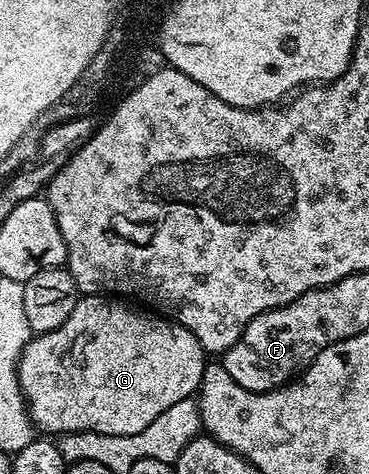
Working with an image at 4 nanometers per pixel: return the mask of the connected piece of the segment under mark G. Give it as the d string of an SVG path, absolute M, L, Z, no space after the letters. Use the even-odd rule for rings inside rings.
M83 295L76 302L76 310L68 314L60 327L31 335L18 359L18 381L30 421L39 433L140 434L140 430L156 422L168 406L176 406L176 402L189 400L197 393L202 385L208 354L200 346L196 334L175 320L145 311L137 312L126 304L129 303L115 302L105 295Z

